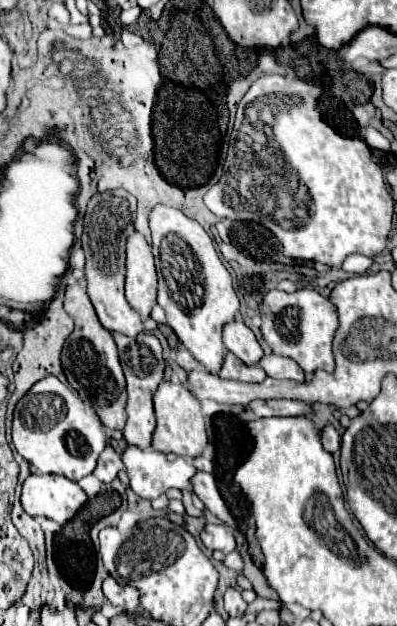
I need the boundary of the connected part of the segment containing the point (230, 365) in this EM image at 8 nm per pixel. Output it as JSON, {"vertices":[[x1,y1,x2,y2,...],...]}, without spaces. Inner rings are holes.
{"vertices":[[229,350,225,352,223,366,217,376,225,378,225,380,239,380,239,382,263,382,267,378,265,370,259,364,249,366,245,362,241,362,239,358,235,358,235,354,231,354]]}

